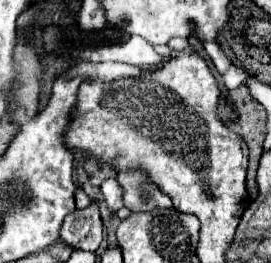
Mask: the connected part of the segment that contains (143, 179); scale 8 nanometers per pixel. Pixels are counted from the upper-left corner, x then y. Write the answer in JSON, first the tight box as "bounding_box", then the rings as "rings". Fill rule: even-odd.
{"bounding_box":[116,168,172,212],"rings":[[[142,168],[118,170],[116,180],[124,190],[124,206],[132,212],[144,212],[150,208],[170,208],[172,200],[160,188],[150,182],[148,174]]]}

